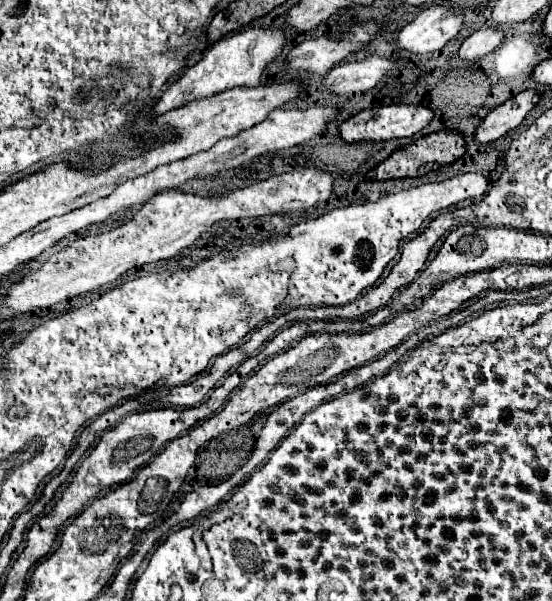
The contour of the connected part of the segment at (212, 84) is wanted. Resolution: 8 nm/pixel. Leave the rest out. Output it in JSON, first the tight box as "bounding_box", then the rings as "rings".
{"bounding_box":[152,28,288,116],"rings":[[[248,28],[248,30],[236,32],[230,38],[218,40],[194,68],[190,68],[184,76],[180,76],[162,94],[158,104],[152,108],[152,114],[154,116],[166,114],[168,110],[180,108],[180,106],[184,106],[184,104],[188,104],[192,100],[198,100],[198,98],[206,98],[206,96],[224,92],[228,88],[258,86],[264,68],[282,54],[286,44],[288,44],[286,32],[280,30],[280,28],[266,28],[266,30],[264,28]]]}

